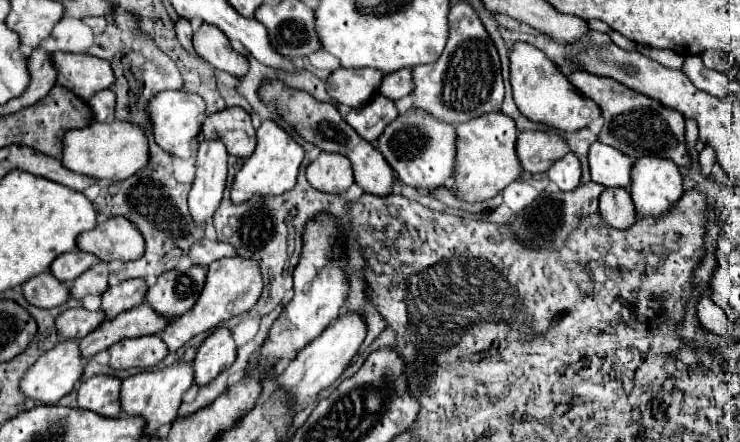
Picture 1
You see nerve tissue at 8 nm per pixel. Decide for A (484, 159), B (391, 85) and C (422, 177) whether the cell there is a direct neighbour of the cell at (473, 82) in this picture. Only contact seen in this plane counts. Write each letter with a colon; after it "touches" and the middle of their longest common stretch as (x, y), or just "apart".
A: touches (476, 116)
B: touches (412, 81)
C: touches (433, 117)

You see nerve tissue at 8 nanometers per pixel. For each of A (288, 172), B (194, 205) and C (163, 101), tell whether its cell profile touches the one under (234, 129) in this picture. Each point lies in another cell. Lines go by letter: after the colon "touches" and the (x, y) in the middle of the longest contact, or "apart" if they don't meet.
A: touches (255, 145)
B: touches (217, 140)
C: touches (200, 127)

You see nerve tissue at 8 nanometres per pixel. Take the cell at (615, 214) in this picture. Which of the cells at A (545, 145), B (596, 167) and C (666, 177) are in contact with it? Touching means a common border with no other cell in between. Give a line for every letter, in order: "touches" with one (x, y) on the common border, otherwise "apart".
A: apart
B: touches (617, 186)
C: touches (632, 201)

